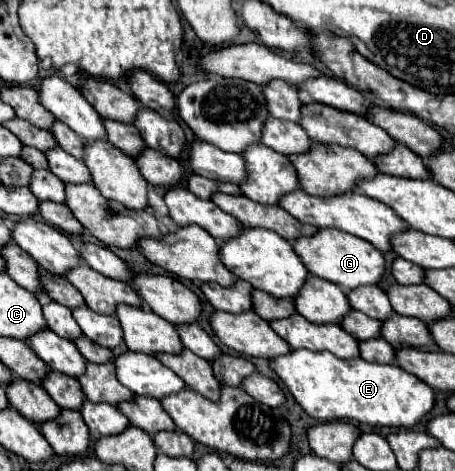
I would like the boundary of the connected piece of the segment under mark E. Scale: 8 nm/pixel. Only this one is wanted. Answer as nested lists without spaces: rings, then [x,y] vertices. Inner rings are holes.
[[[292,350],[286,356],[278,356],[270,360],[270,366],[280,376],[280,380],[286,384],[288,392],[300,402],[300,406],[306,410],[308,416],[320,420],[320,422],[332,422],[332,420],[356,420],[370,426],[390,426],[390,428],[414,428],[422,418],[426,418],[434,408],[434,390],[422,382],[420,378],[414,378],[410,372],[396,364],[372,364],[362,358],[354,360],[340,360],[330,352],[312,352],[312,350]]]

